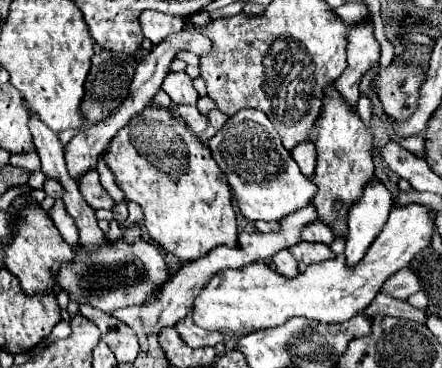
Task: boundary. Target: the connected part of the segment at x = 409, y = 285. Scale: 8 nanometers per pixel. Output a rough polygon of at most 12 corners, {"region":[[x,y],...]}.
{"region":[[401,269],[381,293],[407,299],[417,293],[421,283],[411,269]]}

